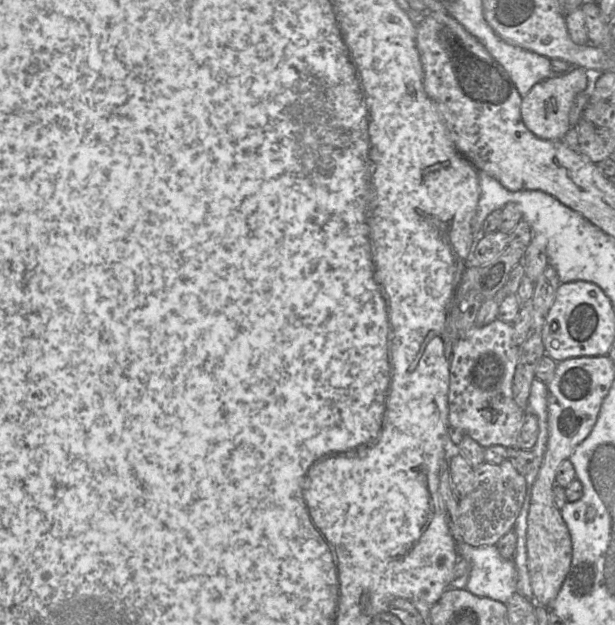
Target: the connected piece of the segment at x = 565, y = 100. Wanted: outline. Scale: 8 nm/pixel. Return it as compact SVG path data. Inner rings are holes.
M572 67L567 72L535 84L521 103L521 117L527 129L542 140L561 140L570 129L569 113L576 96L588 87L586 70Z

